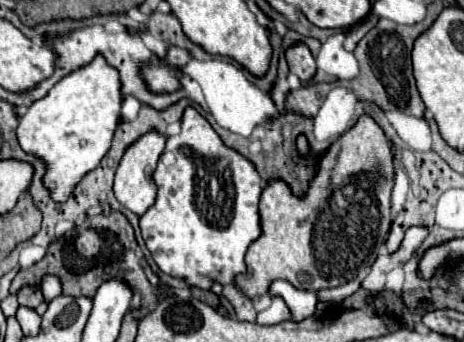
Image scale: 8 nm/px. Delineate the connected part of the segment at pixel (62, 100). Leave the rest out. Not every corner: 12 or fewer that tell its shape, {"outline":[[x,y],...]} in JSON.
{"outline":[[103,54],[19,118],[19,144],[67,200],[107,154],[121,80]]}

